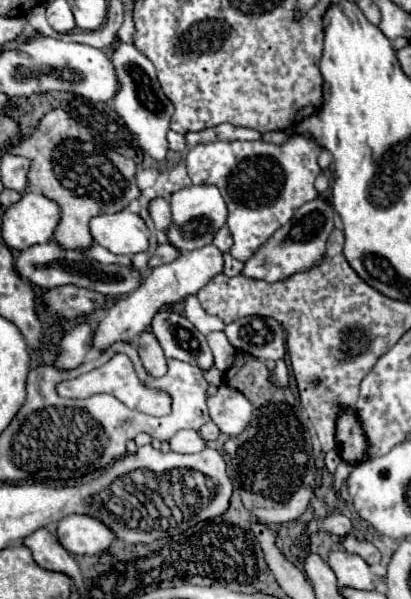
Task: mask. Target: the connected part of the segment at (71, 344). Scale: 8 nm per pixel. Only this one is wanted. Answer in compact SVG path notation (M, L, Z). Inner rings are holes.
M88 323L74 325L72 331L62 337L60 351L52 365L60 371L70 371L70 369L76 369L78 365L82 365L84 357L92 349L92 333L94 331L90 329Z

